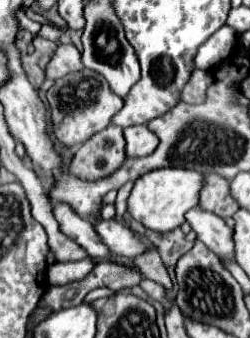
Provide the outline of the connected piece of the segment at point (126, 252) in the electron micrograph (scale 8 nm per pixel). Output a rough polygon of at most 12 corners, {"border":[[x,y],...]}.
{"border":[[115,219],[93,229],[113,255],[133,259],[145,251],[135,233]]}

